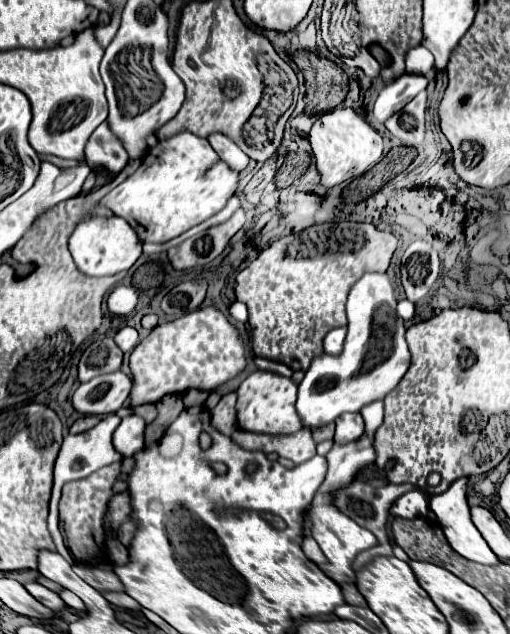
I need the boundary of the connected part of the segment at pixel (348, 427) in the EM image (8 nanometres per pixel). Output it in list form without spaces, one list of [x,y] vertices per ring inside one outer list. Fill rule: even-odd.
[[[343,414],[337,418],[337,430],[335,430],[335,444],[349,444],[361,438],[363,434],[363,418],[361,414]]]

